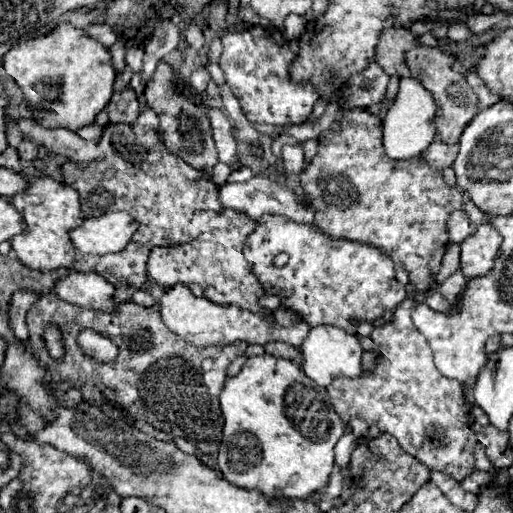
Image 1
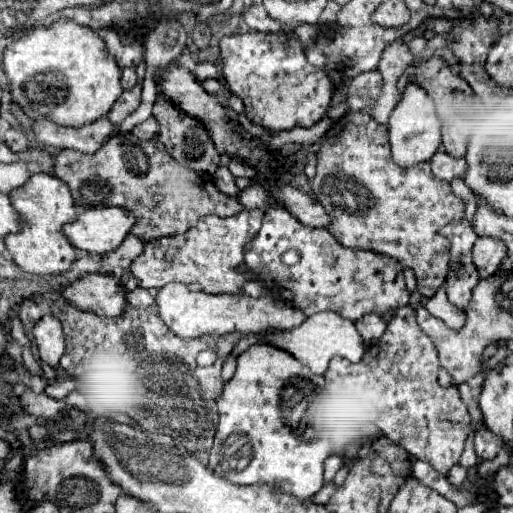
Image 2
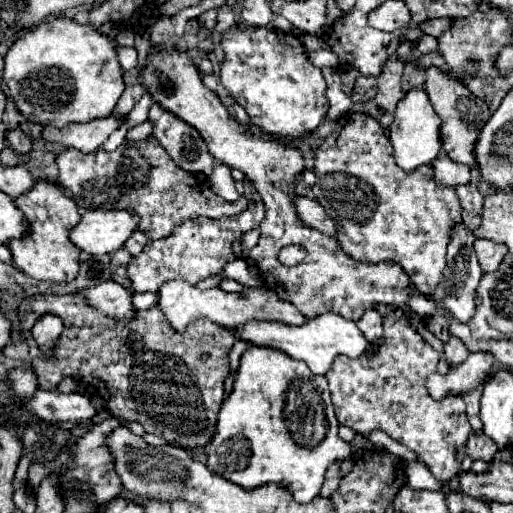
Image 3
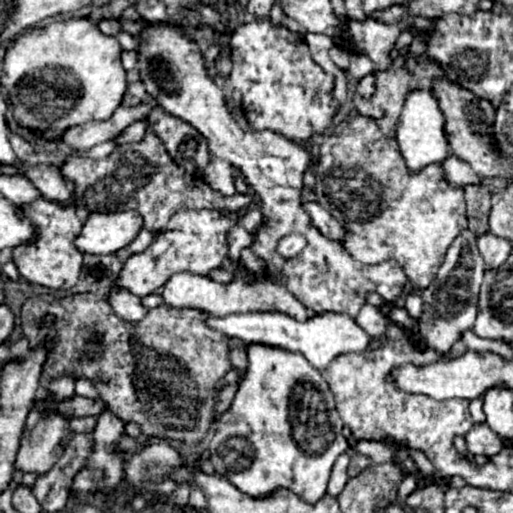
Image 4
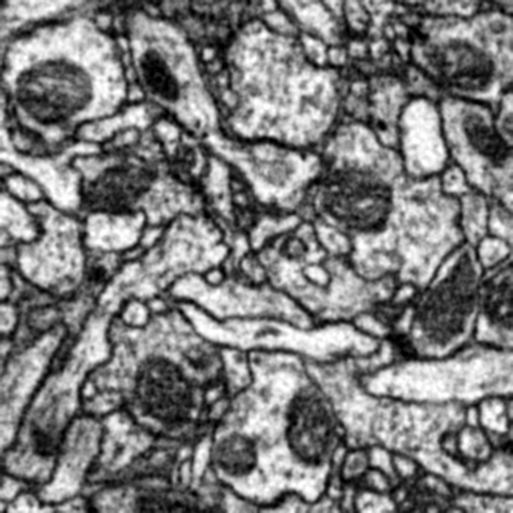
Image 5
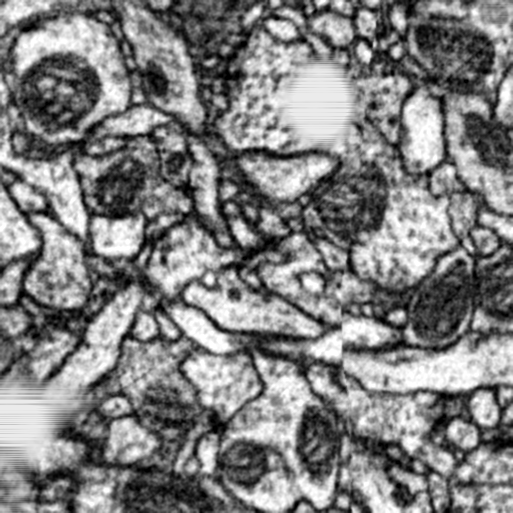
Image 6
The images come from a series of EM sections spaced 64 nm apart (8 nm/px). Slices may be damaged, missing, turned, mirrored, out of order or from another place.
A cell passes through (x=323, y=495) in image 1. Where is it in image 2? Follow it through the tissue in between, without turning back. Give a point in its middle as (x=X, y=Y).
(x=335, y=463)

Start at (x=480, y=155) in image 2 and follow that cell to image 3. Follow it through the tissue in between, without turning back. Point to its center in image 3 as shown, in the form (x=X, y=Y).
(x=510, y=142)

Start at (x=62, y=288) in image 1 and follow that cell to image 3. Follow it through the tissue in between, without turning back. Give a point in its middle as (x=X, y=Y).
(x=109, y=298)

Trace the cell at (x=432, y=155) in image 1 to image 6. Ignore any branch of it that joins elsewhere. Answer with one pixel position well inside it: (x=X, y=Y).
(x=443, y=181)

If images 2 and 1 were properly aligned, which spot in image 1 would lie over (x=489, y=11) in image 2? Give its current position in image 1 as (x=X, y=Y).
(x=491, y=11)

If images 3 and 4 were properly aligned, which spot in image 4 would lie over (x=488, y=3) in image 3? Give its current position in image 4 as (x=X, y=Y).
(x=490, y=0)

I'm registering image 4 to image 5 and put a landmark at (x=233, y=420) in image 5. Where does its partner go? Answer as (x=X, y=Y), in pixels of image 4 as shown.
(x=234, y=418)

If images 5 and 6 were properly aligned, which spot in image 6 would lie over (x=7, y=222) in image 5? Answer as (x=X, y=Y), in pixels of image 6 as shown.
(x=6, y=231)

